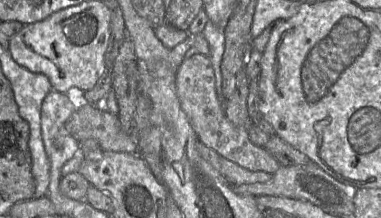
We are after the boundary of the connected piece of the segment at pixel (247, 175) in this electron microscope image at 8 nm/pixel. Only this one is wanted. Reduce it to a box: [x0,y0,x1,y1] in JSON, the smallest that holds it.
[197,141,272,185]

